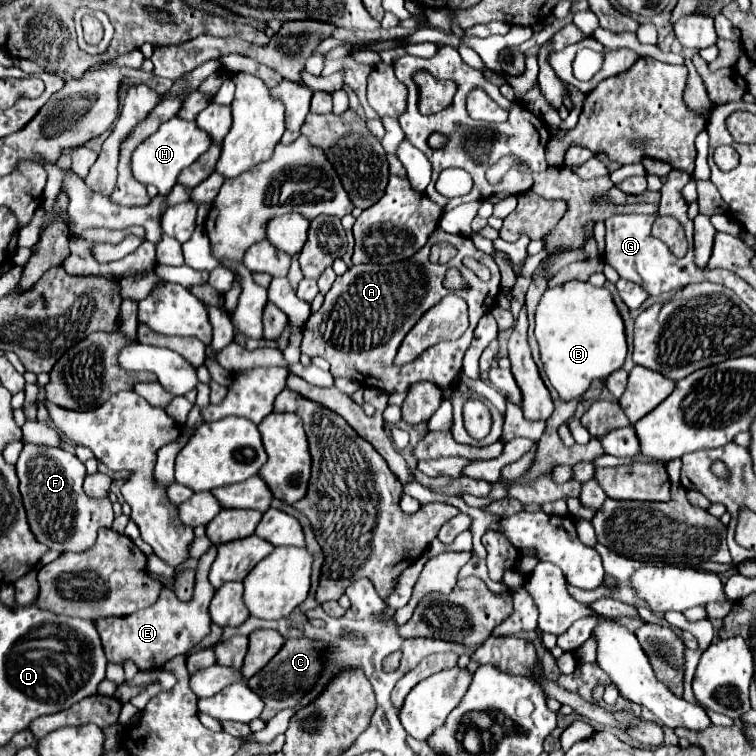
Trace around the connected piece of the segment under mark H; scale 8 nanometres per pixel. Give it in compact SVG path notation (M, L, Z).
M175 116L169 122L163 122L155 134L145 138L135 148L133 160L131 160L133 162L131 164L133 166L133 176L141 184L155 184L159 188L159 194L165 196L175 186L177 174L183 168L191 166L203 152L207 152L211 144L213 144L213 140L209 138L209 134L205 130L201 130L197 126L197 122L189 122L189 120L183 120L183 118Z

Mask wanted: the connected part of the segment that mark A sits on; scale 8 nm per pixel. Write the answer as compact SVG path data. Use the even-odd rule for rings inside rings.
M437 228L427 244L415 252L411 258L393 262L393 264L359 264L351 266L343 276L339 276L333 284L333 288L327 292L323 308L313 314L307 322L307 328L303 332L303 344L301 352L307 356L321 356L331 364L331 372L335 376L351 378L361 384L367 382L371 388L385 390L389 394L395 392L405 392L411 384L421 382L421 380L431 380L441 388L449 388L455 380L455 376L461 370L461 360L465 350L469 348L473 340L473 330L479 322L479 318L491 310L491 306L497 300L499 284L501 284L501 274L499 268L497 272L491 272L489 282L481 282L469 268L463 266L463 258L471 256L475 260L483 260L485 254L475 248L471 238L465 236L453 236ZM435 242L453 242L457 248L457 256L449 264L433 264L429 260L429 248ZM449 266L455 266L463 272L463 276L469 282L469 290L447 290L443 286L443 276ZM447 294L459 294L467 302L469 313L469 326L457 342L439 342L429 347L415 362L407 366L395 366L393 358L397 354L397 348L409 328L423 316L429 308L439 304L439 300Z

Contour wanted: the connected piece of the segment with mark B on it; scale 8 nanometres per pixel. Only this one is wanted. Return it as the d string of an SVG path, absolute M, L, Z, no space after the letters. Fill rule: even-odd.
M567 282L563 286L549 288L537 306L535 312L535 336L541 350L543 370L547 374L551 386L559 392L563 400L579 398L595 378L605 380L611 372L619 370L627 356L627 340L625 340L625 324L613 302L613 296L607 288L597 288L589 282Z

